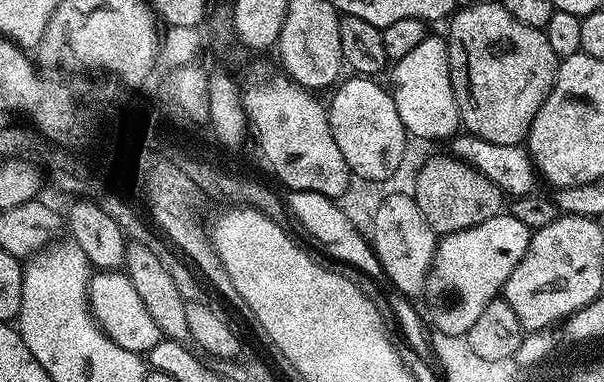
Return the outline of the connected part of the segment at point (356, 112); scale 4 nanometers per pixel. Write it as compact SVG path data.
M358 75L348 76L338 82L335 94L327 105L329 127L337 148L345 155L345 163L354 176L361 179L390 181L395 177L403 156L407 153L409 134L397 115L397 103L390 92L378 84L378 80Z

